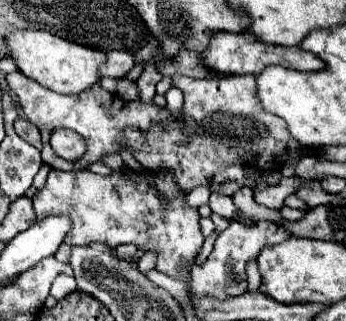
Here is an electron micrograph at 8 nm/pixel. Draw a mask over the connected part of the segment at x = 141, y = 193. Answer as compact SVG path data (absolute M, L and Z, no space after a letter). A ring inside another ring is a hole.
M50 170L46 186L34 196L36 218L66 214L74 226L66 236L66 244L86 246L90 242L102 242L110 248L120 244L136 244L144 250L156 250L156 270L186 280L188 264L196 258L202 248L200 216L194 208L184 202L184 194L176 186L170 174L150 174L150 178L136 176L134 172L112 172L110 176L92 176L90 170ZM158 192L168 196L166 208L158 200Z

